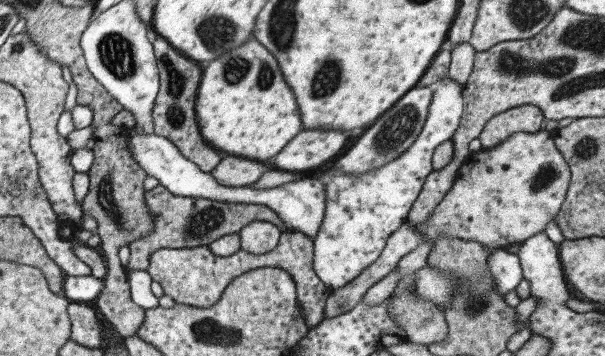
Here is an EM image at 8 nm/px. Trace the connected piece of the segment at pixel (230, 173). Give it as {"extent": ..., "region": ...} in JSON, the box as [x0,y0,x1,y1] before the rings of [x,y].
{"extent":[212,155,272,186],"region":[[[236,155],[222,159],[212,170],[212,176],[224,186],[247,186],[256,182],[262,172],[272,168],[270,162],[262,163]]]}

